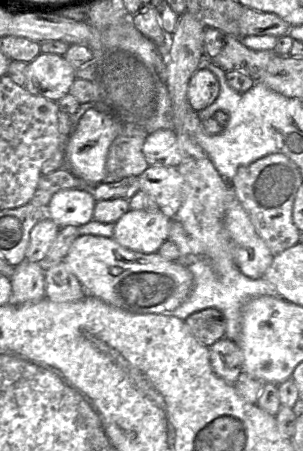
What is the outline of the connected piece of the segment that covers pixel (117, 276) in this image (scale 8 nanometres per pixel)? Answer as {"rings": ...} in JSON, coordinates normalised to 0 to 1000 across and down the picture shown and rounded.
{"rings":[[[264,521],[244,532],[208,581],[238,603],[284,654],[310,656],[376,681],[439,694],[541,694],[587,683],[627,654],[637,639],[637,610],[584,579],[551,576],[521,559],[465,561],[406,548],[373,525],[350,528],[314,521]]]}

